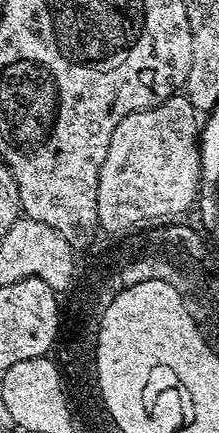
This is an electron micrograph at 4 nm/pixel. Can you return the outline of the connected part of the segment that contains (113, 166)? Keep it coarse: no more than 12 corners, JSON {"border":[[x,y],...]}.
{"border":[[175,92],[124,116],[98,220],[121,231],[199,201],[200,114]]}

